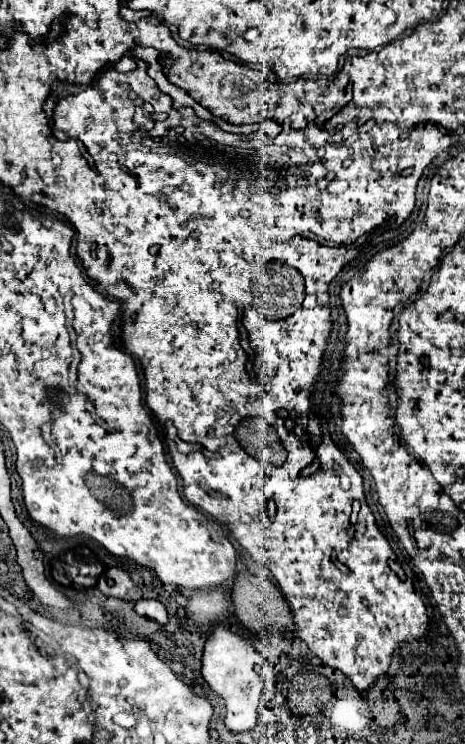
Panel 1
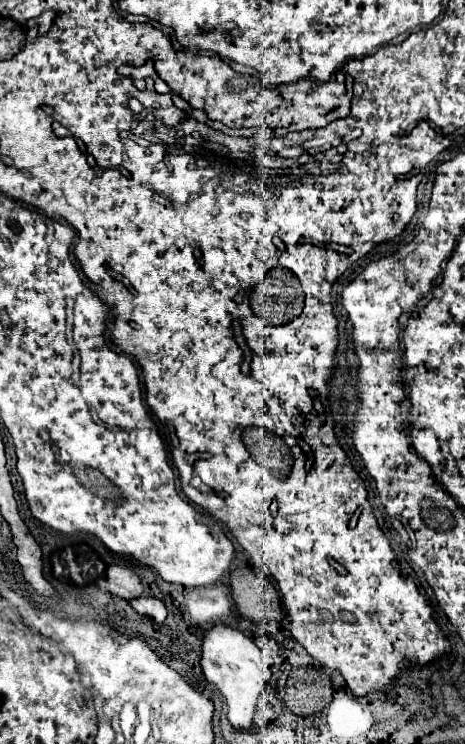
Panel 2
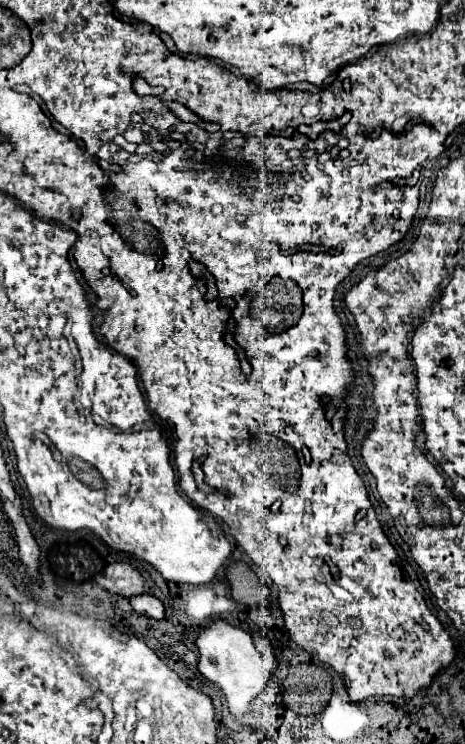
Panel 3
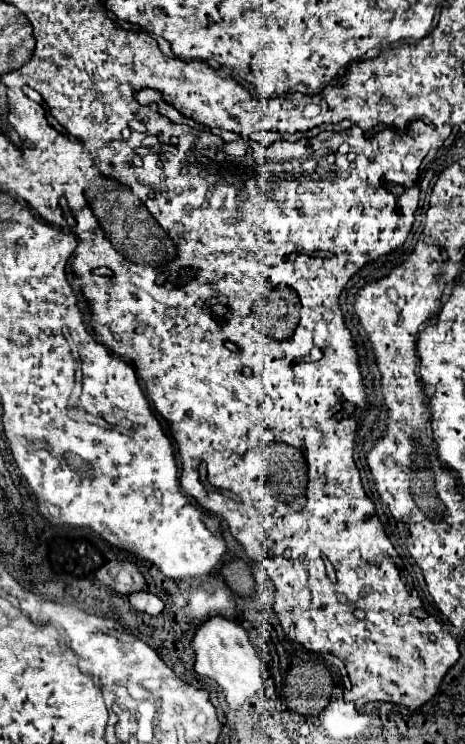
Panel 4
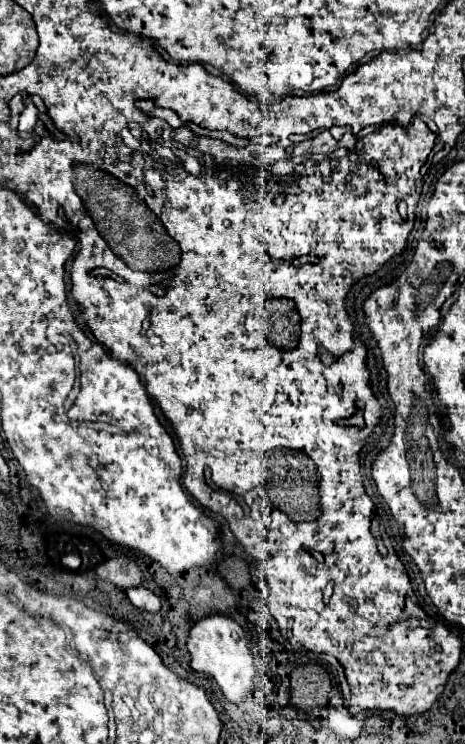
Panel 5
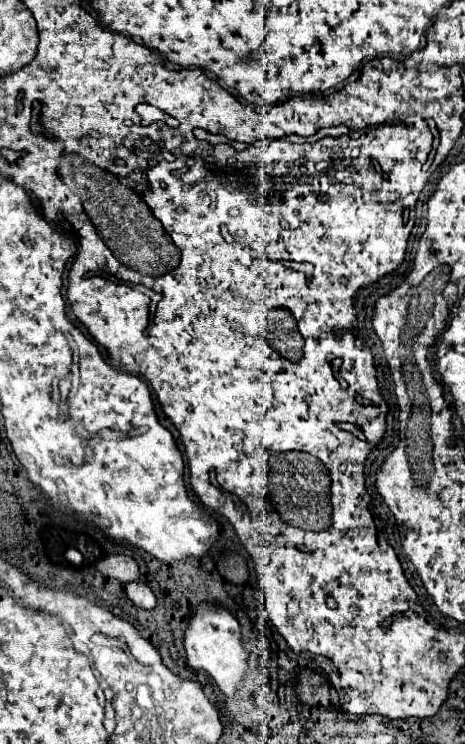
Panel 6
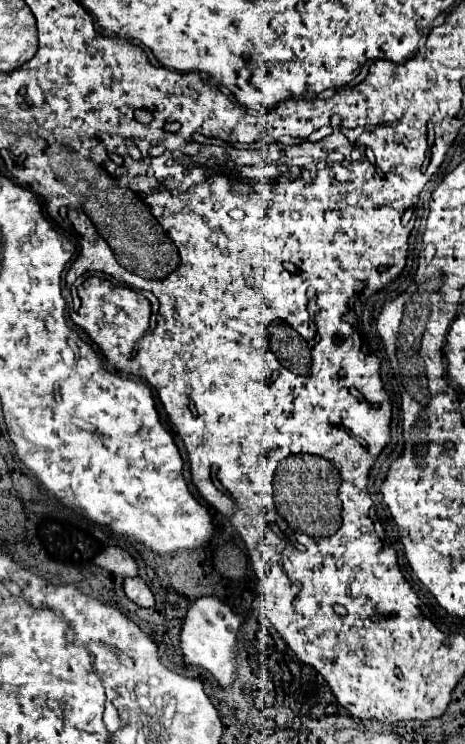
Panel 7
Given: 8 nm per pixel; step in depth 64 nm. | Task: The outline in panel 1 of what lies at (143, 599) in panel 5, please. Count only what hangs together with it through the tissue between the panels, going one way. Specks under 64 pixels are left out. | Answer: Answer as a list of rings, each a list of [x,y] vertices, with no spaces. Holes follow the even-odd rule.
[[[138,600],[134,610],[140,614],[140,616],[146,616],[150,620],[156,620],[158,624],[166,624],[168,622],[168,616],[166,616],[166,608],[158,602],[158,600]]]

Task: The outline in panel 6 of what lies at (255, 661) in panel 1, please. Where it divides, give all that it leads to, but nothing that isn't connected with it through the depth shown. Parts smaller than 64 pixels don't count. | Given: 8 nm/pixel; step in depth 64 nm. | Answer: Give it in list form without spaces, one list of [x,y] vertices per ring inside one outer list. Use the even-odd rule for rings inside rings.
[[[202,604],[196,614],[192,616],[186,636],[184,636],[184,648],[188,656],[188,664],[196,670],[206,670],[218,684],[218,688],[232,698],[236,690],[242,686],[244,676],[248,674],[248,654],[242,646],[242,634],[238,620],[224,608],[214,604]]]

